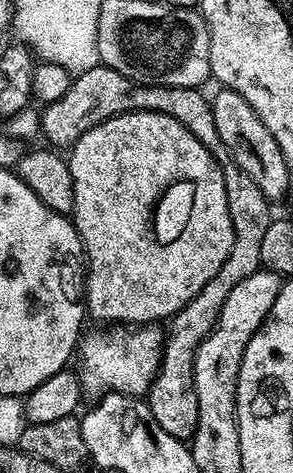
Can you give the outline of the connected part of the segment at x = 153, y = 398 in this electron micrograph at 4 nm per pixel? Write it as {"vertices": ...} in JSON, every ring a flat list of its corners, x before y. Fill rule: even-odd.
{"vertices":[[100,67,97,75,99,75,99,104,67,104,68,102,63,102,58,105,57,110,47,110,42,113,41,136,42,139,48,140,44,141,52,149,70,149,71,145,79,141,81,134,85,134,93,126,97,126,121,112,160,112,166,116,172,116,177,122,181,122,181,126,185,126,185,130,189,130,189,134,193,134,193,138,197,138,197,142,201,142,207,147,211,152,211,157,218,162,220,170,223,171,225,198,229,206,229,218,233,222,233,234,235,235,233,246,229,250,229,258,225,258,225,262,221,262,221,270,217,270,217,274,213,274,213,278,209,278,209,282,205,282,205,286,201,286,198,294,180,312,176,312,174,316,170,317,165,328,163,357,159,363,157,374,151,383,151,388,145,397,157,426,161,426,161,430,165,430,165,434,173,434,173,438,187,442,190,441,197,430,197,414,199,413,197,410,197,386,195,385,197,350,201,346,201,342,205,342,205,338,209,338,209,334,215,328,217,318,221,314,221,306,225,306,225,298,229,298,229,294,236,288,237,282,249,278,249,274,260,271,261,242,265,238,265,230,269,230,273,219,273,213,271,213,273,204,272,201,265,198,265,194,261,194,261,189,255,185,253,178,249,178,249,174,242,172,233,162,225,142,221,142,221,134,217,134,217,122,213,122,211,101,206,95,202,96,202,91,199,88,134,84,132,80,125,78,125,74,121,74,112,68]]}

